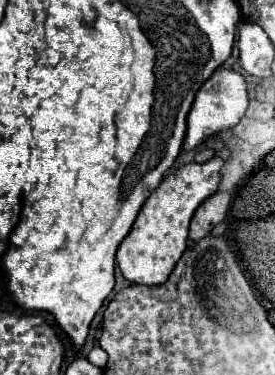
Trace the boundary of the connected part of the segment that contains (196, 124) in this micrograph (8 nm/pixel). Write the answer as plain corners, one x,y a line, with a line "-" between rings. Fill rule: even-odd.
223,67
217,69
195,95
195,101
187,115
189,129
187,129
187,135
183,141
183,151
193,151
199,145
203,145
207,137
235,127
241,121
241,117
245,115
245,109
247,109
247,85
245,85
243,75
223,69

